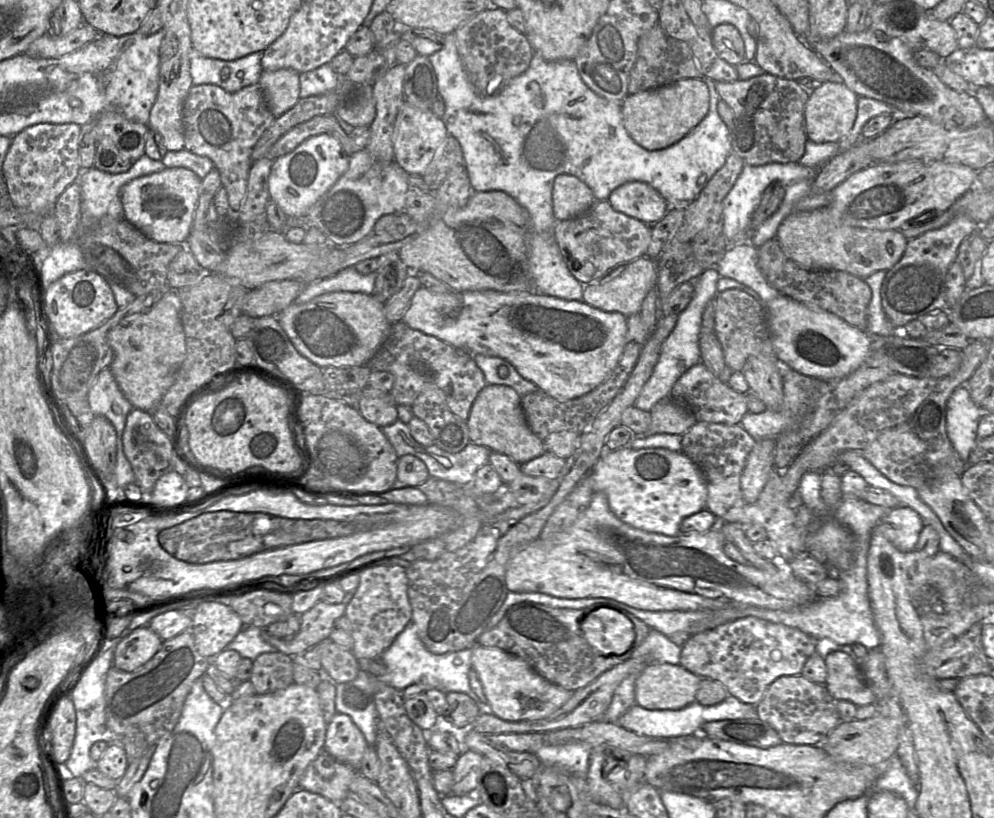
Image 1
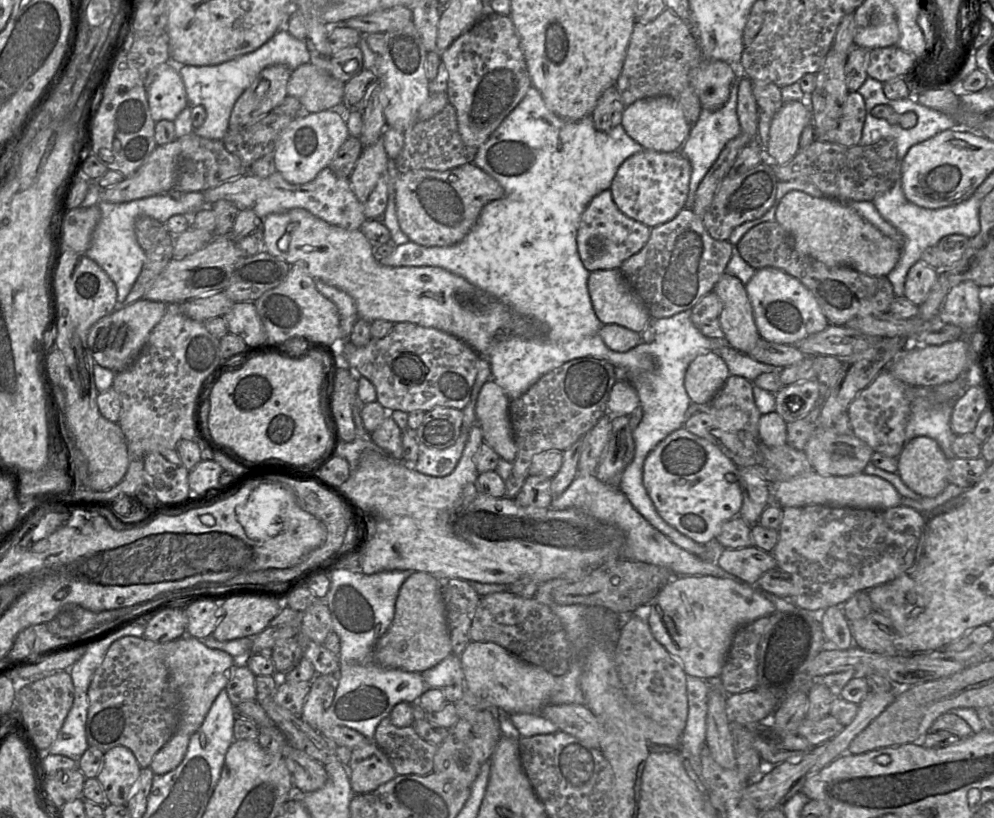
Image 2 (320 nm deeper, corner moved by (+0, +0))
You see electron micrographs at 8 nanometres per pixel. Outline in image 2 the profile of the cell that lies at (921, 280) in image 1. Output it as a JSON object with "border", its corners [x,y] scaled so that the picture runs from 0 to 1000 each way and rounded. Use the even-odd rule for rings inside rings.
{"border":[[[926,317],[912,335],[909,362],[919,372],[926,374],[932,367],[943,341],[944,330]]]}

